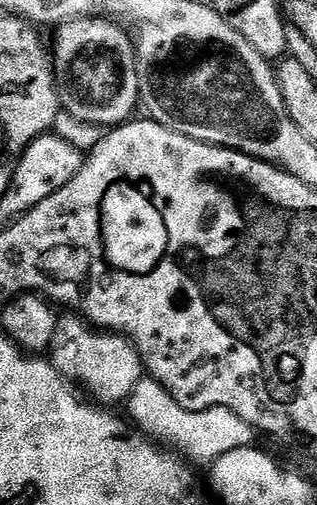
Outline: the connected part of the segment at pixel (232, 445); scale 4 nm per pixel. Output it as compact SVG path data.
M149 377L142 378L140 385L132 389L128 406L131 415L129 418L137 430L181 453L194 465L209 465L224 453L232 453L232 449L244 449L255 442L256 432L248 425L248 421L244 421L244 417L236 417L236 413L223 407L213 407L207 411L184 409L170 396L168 389L164 389L164 385Z

